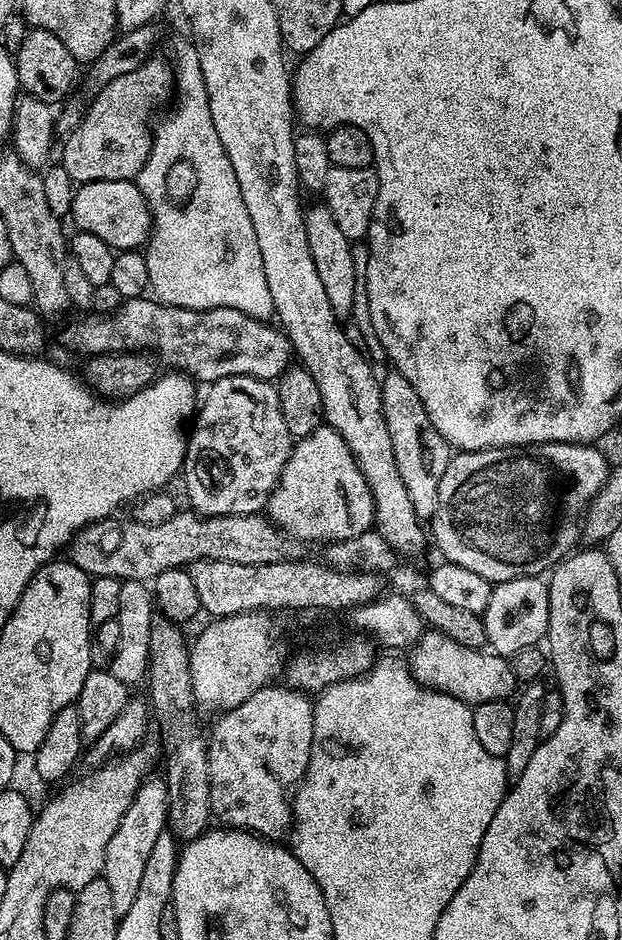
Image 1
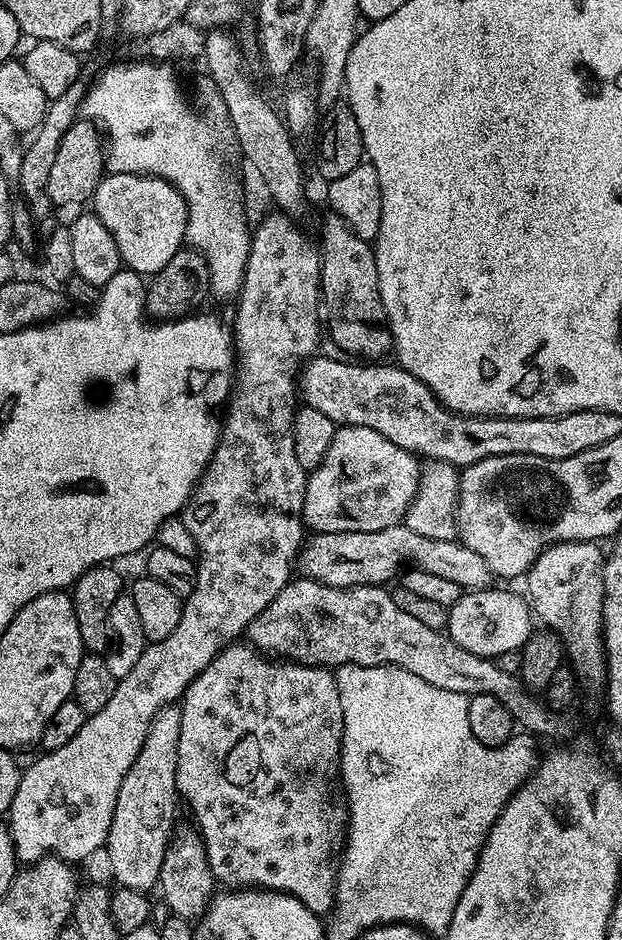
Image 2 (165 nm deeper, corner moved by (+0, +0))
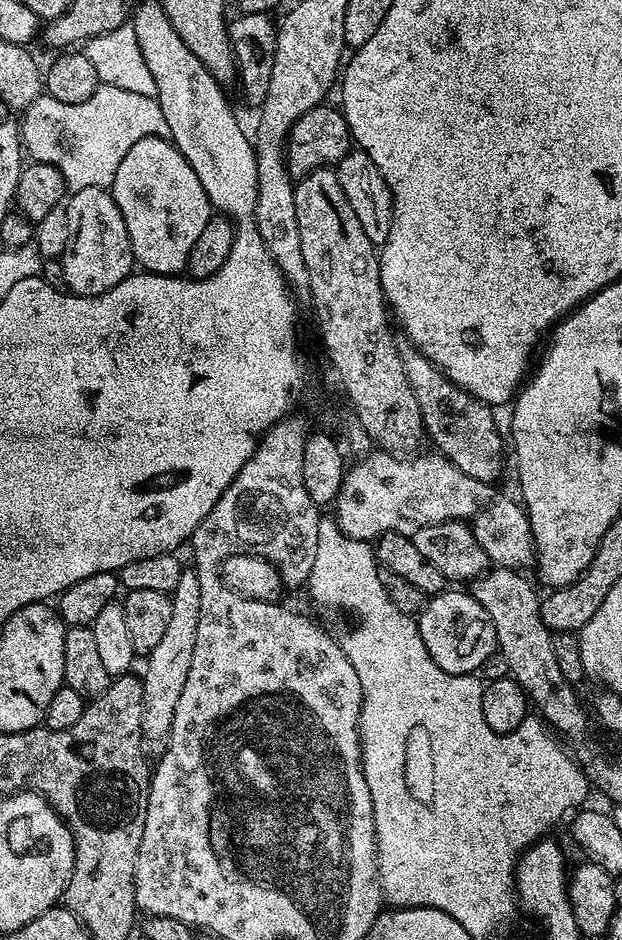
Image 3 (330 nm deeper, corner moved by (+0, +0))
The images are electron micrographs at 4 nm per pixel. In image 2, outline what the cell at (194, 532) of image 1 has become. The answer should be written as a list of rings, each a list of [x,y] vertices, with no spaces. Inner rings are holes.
[[[402,522],[373,532],[317,532],[305,539],[298,557],[301,577],[335,588],[357,588],[367,584],[384,586],[389,583],[387,580],[395,581],[405,566],[421,568],[426,574],[439,574],[449,582],[458,582],[461,590],[489,587],[490,573],[478,554],[456,540],[422,538]]]

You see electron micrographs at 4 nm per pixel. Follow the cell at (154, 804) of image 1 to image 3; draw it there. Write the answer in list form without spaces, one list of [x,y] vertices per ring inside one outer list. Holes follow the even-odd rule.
[[[181,571],[178,586],[170,594],[170,623],[166,625],[164,636],[154,646],[154,650],[146,658],[148,664],[142,671],[142,726],[140,735],[149,745],[163,745],[168,739],[174,710],[178,710],[178,698],[182,698],[182,686],[186,686],[186,677],[190,674],[190,658],[194,658],[194,638],[198,638],[198,618],[202,606],[202,590],[195,571]]]

